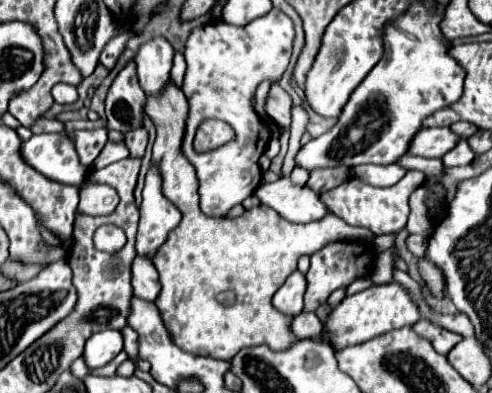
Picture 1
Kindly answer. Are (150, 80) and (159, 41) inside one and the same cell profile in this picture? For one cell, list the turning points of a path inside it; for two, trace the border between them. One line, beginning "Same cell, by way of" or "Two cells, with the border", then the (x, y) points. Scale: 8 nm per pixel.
Same cell, by way of (152, 48)

